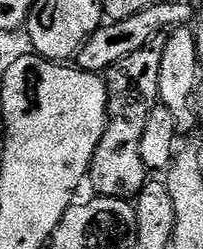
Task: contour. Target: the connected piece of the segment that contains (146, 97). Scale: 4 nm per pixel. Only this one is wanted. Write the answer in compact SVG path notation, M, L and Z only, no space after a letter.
M153 44L134 52L105 71L108 92L108 124L102 140L88 165L87 181L102 198L135 199L150 171L142 164L141 142L146 120L153 107L159 103L159 69L162 64L162 45Z

